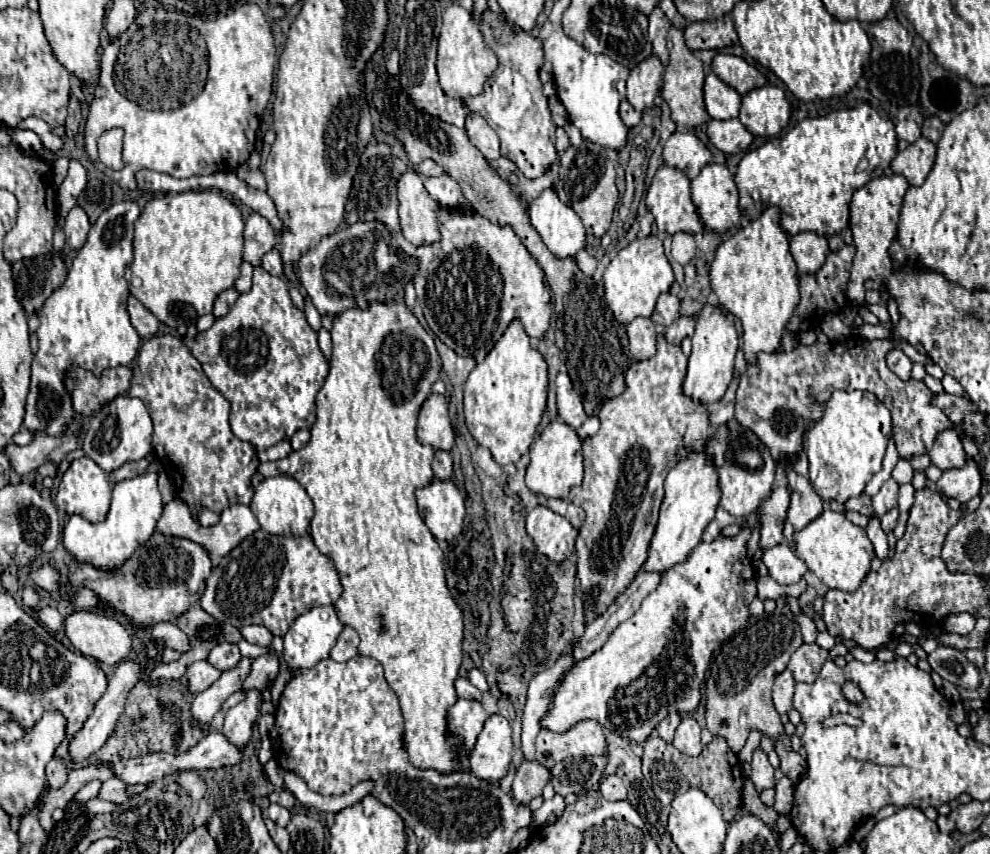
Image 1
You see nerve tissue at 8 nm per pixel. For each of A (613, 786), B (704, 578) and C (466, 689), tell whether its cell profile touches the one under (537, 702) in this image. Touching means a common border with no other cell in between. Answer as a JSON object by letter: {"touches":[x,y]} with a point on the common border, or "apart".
{"A":"apart","B":{"touches":[553,696]},"C":"apart"}

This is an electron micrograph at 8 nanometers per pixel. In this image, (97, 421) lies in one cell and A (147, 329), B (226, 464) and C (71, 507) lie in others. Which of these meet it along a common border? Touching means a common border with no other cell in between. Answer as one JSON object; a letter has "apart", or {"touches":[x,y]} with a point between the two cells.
{"A":"apart","B":{"touches":[148,414]},"C":{"touches":[97,464]}}

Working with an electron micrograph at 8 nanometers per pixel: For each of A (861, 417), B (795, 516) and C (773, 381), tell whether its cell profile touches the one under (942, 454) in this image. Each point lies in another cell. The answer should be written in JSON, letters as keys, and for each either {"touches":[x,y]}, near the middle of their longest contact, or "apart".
{"A":"apart","B":"apart","C":{"touches":[936,437]}}

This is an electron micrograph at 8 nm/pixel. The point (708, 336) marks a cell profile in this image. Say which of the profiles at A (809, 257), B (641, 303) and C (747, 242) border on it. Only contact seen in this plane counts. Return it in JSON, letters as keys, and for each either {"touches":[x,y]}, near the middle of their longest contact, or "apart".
{"A":"apart","B":"apart","C":{"touches":[725,309]}}

